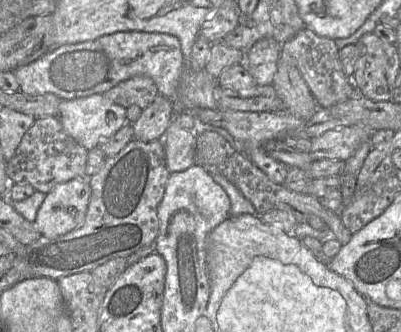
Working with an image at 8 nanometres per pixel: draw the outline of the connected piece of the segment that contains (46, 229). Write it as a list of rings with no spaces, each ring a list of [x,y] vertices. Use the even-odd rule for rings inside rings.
[[[89,178],[55,185],[39,207],[34,225],[41,236],[57,238],[80,228],[91,198]]]

